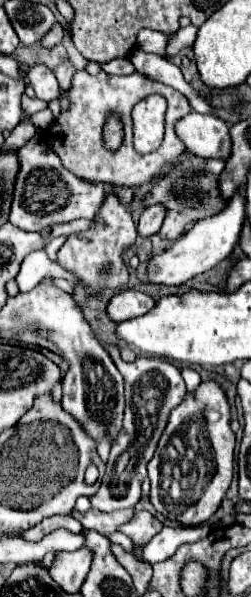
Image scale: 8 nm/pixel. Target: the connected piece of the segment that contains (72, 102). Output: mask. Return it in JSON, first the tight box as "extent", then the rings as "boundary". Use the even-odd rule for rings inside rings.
{"extent":[47,69,191,187],"boundary":[[[81,69],[81,71],[75,71],[67,97],[69,97],[69,107],[61,109],[59,117],[55,117],[47,137],[57,137],[57,139],[49,139],[51,149],[55,149],[55,153],[71,173],[77,173],[77,177],[83,177],[85,181],[95,181],[111,187],[123,187],[123,185],[137,187],[157,179],[161,175],[161,169],[167,163],[177,161],[185,153],[185,145],[177,139],[173,125],[191,111],[189,101],[185,95],[181,95],[179,91],[159,81],[151,81],[141,73],[109,75],[101,71],[99,75],[89,75],[87,71]],[[151,93],[163,95],[169,103],[167,115],[165,115],[165,139],[155,153],[137,155],[133,149],[131,109],[137,101],[141,101]],[[109,115],[117,115],[123,125],[123,145],[117,151],[111,151],[103,145],[103,125],[107,123]]]}

